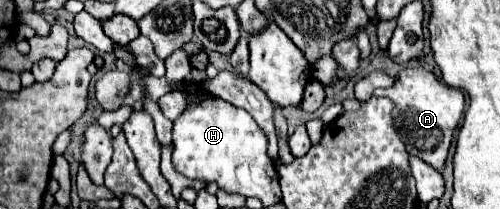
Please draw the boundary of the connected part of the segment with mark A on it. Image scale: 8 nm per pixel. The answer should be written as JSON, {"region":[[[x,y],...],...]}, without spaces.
{"region":[[[407,67],[399,73],[399,79],[395,81],[393,87],[375,89],[373,95],[389,97],[395,103],[393,119],[397,125],[397,133],[407,147],[407,153],[423,159],[437,171],[443,171],[453,141],[453,133],[463,115],[465,107],[463,93],[457,89],[449,89],[443,81],[439,81],[433,75],[433,71],[427,71],[423,67]]]}

